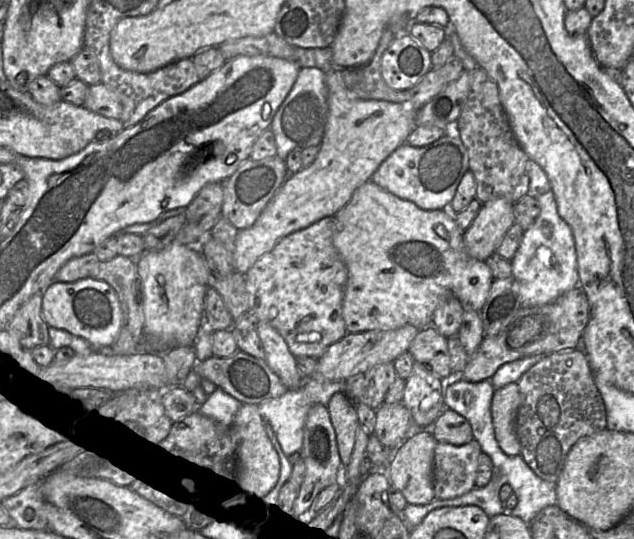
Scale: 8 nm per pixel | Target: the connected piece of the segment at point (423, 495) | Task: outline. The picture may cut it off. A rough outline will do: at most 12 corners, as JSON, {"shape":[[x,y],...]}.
{"shape":[[414,430],[393,454],[389,481],[408,504],[435,498],[436,444]]}

